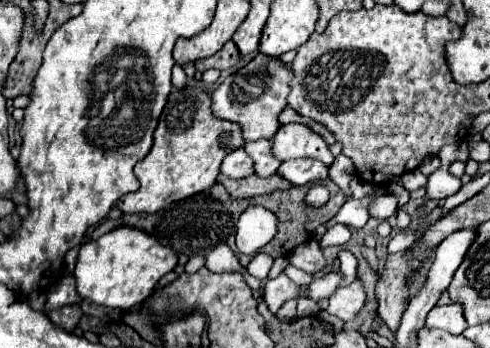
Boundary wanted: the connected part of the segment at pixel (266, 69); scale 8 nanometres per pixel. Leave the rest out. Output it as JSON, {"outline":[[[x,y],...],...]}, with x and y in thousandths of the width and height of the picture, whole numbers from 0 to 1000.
{"outline":[[[527,152],[502,193],[494,193],[478,216],[465,216],[433,267],[433,330],[490,359],[494,399],[502,411],[527,399],[555,399],[559,376],[571,365],[567,330],[576,313],[584,313],[584,267],[592,267],[588,239],[592,204],[584,181]]]}

